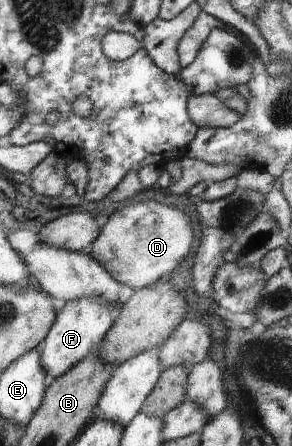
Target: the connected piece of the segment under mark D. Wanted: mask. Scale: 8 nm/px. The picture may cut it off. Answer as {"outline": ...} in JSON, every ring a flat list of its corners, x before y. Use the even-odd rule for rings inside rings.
{"outline":[[155,201,133,203,116,210,102,228,102,239,94,243,94,259,119,283,126,283,134,290,150,286,190,253,192,227,188,212,161,205]]}

